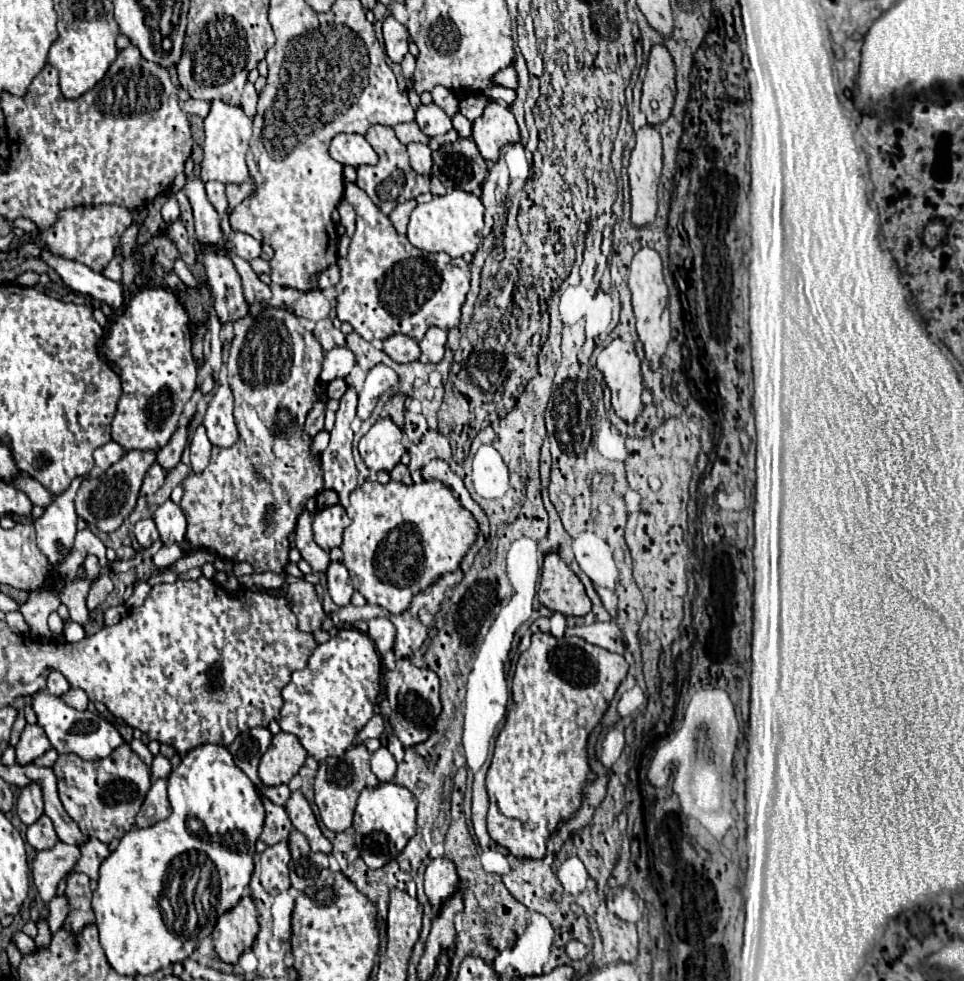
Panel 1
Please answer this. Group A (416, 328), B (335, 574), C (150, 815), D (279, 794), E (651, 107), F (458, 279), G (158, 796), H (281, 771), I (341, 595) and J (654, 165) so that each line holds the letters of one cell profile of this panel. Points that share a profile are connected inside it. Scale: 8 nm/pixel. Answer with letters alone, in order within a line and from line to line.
A F
B I
C G
D
E
H
J

